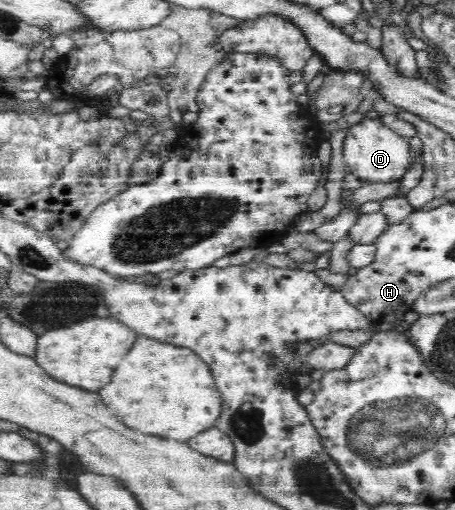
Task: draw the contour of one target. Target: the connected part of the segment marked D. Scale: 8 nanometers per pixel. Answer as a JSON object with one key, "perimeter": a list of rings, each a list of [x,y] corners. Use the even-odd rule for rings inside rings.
{"perimeter":[[[363,118],[344,130],[342,155],[350,168],[350,174],[366,183],[389,183],[405,176],[413,157],[409,154],[409,141],[387,127],[381,118]]]}

